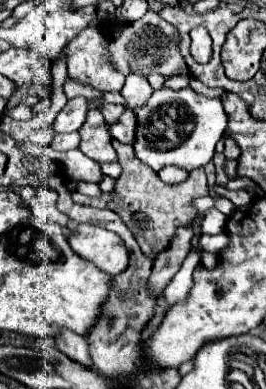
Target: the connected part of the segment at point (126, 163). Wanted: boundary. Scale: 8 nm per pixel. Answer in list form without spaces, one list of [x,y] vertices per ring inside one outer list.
[[[112,139],[112,147],[116,149],[118,163],[122,167],[120,177],[116,179],[116,185],[110,193],[102,193],[98,197],[86,197],[78,191],[72,193],[72,199],[80,205],[90,205],[90,207],[100,207],[100,209],[112,209],[114,213],[120,215],[120,219],[126,223],[126,227],[134,233],[142,253],[150,259],[154,259],[158,253],[166,251],[166,247],[172,243],[176,229],[180,225],[190,225],[194,217],[198,215],[196,207],[192,205],[196,199],[208,195],[208,185],[206,185],[206,173],[202,167],[190,171],[188,179],[178,183],[178,185],[168,185],[164,183],[156,171],[152,171],[146,163],[142,163],[132,145],[124,145],[116,139]]]

